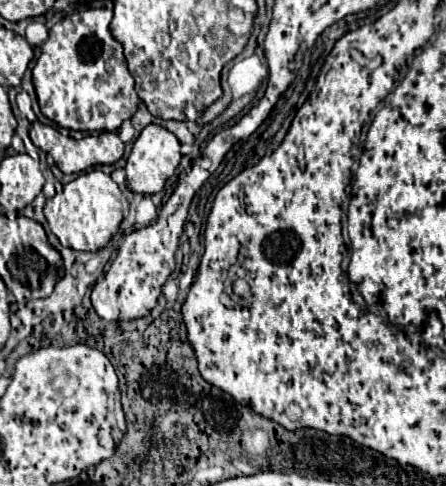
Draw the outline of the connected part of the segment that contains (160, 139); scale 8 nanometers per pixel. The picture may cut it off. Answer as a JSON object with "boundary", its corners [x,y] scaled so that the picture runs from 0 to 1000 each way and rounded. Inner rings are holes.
{"boundary":[[[334,255],[330,263],[321,263],[312,284],[298,292],[298,309],[294,309],[289,325],[285,325],[285,342],[280,342],[285,383],[298,395],[330,399],[330,403],[361,395],[370,374],[374,374],[374,366],[388,362],[392,346],[401,342],[401,329],[406,329],[401,300],[406,300],[401,288],[379,267],[370,267],[365,259]]]}

